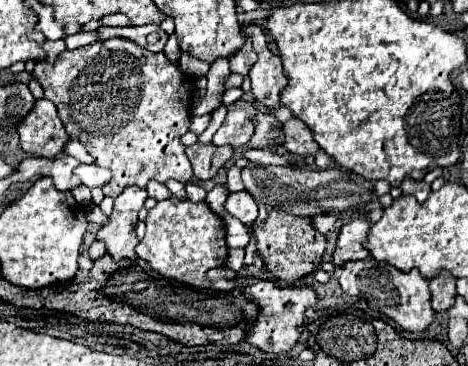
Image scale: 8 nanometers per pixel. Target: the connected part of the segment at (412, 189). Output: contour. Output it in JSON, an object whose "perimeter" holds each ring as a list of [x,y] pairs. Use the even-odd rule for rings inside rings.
{"perimeter":[[[405,178],[403,184],[399,186],[401,194],[413,194],[419,202],[423,202],[427,198],[427,194],[431,192],[429,184],[423,182],[423,180],[411,180],[411,178]]]}

